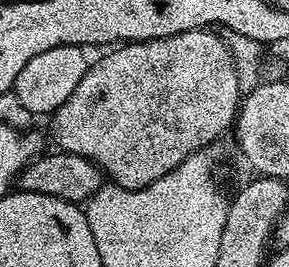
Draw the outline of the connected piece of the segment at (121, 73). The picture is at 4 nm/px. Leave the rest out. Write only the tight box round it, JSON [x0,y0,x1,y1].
[49,29,244,191]

